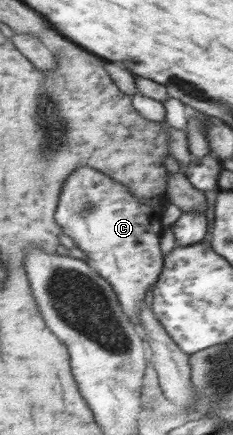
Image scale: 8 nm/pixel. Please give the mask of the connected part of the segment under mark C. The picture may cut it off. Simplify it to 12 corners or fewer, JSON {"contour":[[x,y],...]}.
{"contour":[[87,166],[56,223],[137,328],[161,270],[160,212]]}

